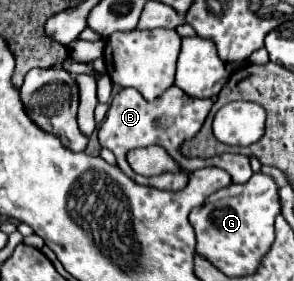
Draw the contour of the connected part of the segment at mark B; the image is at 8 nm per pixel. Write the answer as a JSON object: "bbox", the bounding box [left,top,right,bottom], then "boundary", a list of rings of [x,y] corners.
{"bbox":[98,86,254,190],"boundary":[[[172,86],[168,88],[160,98],[156,98],[154,102],[146,102],[142,98],[142,94],[134,88],[122,88],[112,104],[110,104],[110,110],[98,130],[98,136],[100,136],[100,144],[102,148],[108,148],[114,152],[116,160],[118,160],[118,166],[120,170],[130,176],[134,182],[138,184],[144,184],[144,186],[154,186],[158,190],[182,190],[182,186],[186,186],[188,182],[188,176],[184,172],[166,172],[166,174],[160,174],[160,176],[154,176],[154,178],[146,178],[146,176],[140,176],[136,172],[132,172],[132,168],[128,166],[126,162],[126,152],[132,150],[132,148],[146,148],[146,146],[152,146],[152,144],[164,144],[166,150],[170,152],[170,156],[188,172],[196,170],[196,168],[204,168],[204,166],[218,166],[222,170],[226,170],[230,176],[232,176],[232,182],[236,184],[242,184],[242,182],[248,182],[250,176],[254,174],[252,168],[250,168],[250,160],[242,154],[220,154],[220,156],[214,156],[214,158],[188,158],[188,156],[182,156],[180,152],[180,146],[188,140],[192,140],[208,112],[212,108],[212,100],[202,100],[202,98],[192,98],[188,94],[184,94],[180,88]]]}

